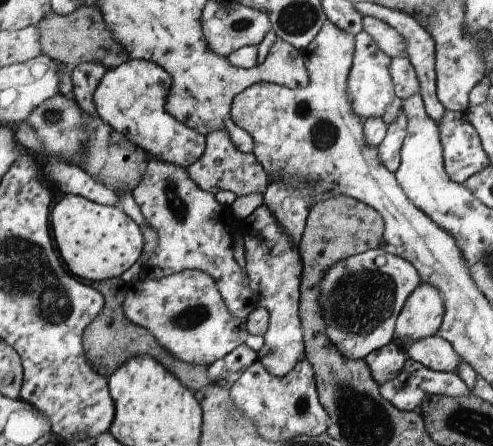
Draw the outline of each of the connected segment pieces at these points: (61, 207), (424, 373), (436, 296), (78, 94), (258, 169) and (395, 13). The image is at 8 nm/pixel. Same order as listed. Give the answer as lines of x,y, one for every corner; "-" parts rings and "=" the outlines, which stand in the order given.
67,194
50,213
54,240
70,272
93,283
121,277
142,254
142,232
118,205
104,205
=
408,358
399,375
379,389
382,396
401,411
419,410
428,395
463,397
471,394
456,371
433,371
=
427,282
420,284
412,291
406,299
400,314
395,322
395,341
413,341
436,335
443,323
445,306
441,292
434,285
=
90,63
82,64
82,66
76,65
70,72
73,84
71,95
81,110
91,117
99,118
93,101
93,94
106,71
107,68
103,64
=
225,130
214,131
207,134
205,152
194,164
188,165
190,178
202,190
215,195
220,191
233,192
237,197
243,197
251,194
264,195
270,181
267,178
264,167
258,162
254,153
240,152
235,144
230,140
=
357,2
353,3
354,8
359,10
359,13
363,17
374,17
375,19
380,19
386,24
392,25
405,40
407,44
405,54
410,59
412,66
414,67
415,73
417,74
417,79
419,80
420,93
423,98
423,103
430,118
433,118
436,124
444,114
445,108
437,97
437,74
435,71
435,40
432,35
427,32
427,30
416,22
416,18
410,16
404,11
399,11
398,9
389,9
388,7
383,7
374,2

